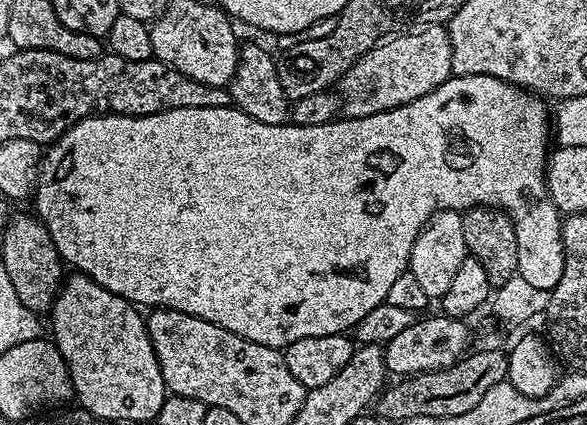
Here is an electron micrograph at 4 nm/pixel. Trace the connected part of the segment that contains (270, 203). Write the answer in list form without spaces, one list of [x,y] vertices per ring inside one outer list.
[[[465,75],[464,77],[451,76],[448,81],[441,83],[429,95],[421,95],[421,99],[413,99],[413,103],[405,103],[401,107],[393,107],[389,111],[381,111],[377,115],[365,115],[364,117],[343,117],[329,123],[321,123],[317,127],[299,126],[292,123],[286,125],[270,125],[269,123],[257,123],[249,115],[242,113],[240,109],[231,105],[225,107],[181,107],[180,109],[170,109],[161,111],[153,115],[144,117],[122,117],[120,113],[103,113],[102,115],[92,115],[82,117],[80,121],[69,126],[61,136],[52,141],[49,148],[42,154],[41,164],[37,170],[37,184],[33,190],[33,202],[35,201],[34,212],[37,214],[44,227],[49,231],[53,243],[57,247],[59,256],[63,258],[72,270],[78,271],[82,276],[93,279],[105,287],[105,291],[113,291],[113,295],[121,295],[121,299],[131,302],[136,307],[154,307],[156,309],[176,309],[185,315],[197,315],[197,319],[205,319],[209,323],[217,323],[217,327],[234,329],[237,335],[249,337],[253,343],[264,345],[267,341],[283,341],[286,345],[297,343],[297,339],[309,339],[313,335],[337,335],[346,334],[354,330],[355,325],[368,315],[369,311],[377,307],[377,303],[386,301],[389,295],[389,286],[397,280],[397,275],[408,272],[413,243],[417,235],[425,227],[425,223],[438,213],[440,209],[454,209],[456,211],[466,211],[475,209],[478,205],[494,205],[495,208],[503,210],[511,217],[517,231],[517,259],[519,260],[518,274],[523,276],[530,286],[539,287],[548,291],[557,287],[561,279],[561,271],[565,267],[565,255],[563,254],[563,222],[559,208],[547,195],[547,159],[549,148],[547,141],[553,137],[553,117],[547,113],[548,102],[540,97],[538,93],[530,93],[528,89],[521,89],[518,85],[511,85],[508,81],[497,79],[493,75]]]

